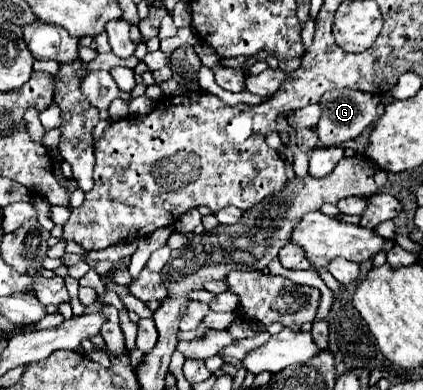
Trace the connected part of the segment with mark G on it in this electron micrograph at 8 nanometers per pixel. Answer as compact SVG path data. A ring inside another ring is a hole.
M350 89L328 91L320 99L322 119L316 127L318 143L322 147L332 147L332 145L340 145L344 141L350 141L350 139L358 137L378 117L378 101L380 101L378 95L370 95L370 93L358 93L358 91L350 91Z

